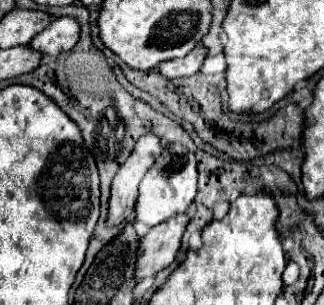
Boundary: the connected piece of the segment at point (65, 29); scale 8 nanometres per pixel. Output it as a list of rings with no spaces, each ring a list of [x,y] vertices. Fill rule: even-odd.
[[[62,16],[56,18],[44,32],[40,32],[30,42],[30,46],[34,50],[40,50],[46,58],[56,58],[58,54],[72,50],[78,38],[80,38],[80,24],[70,16]]]

